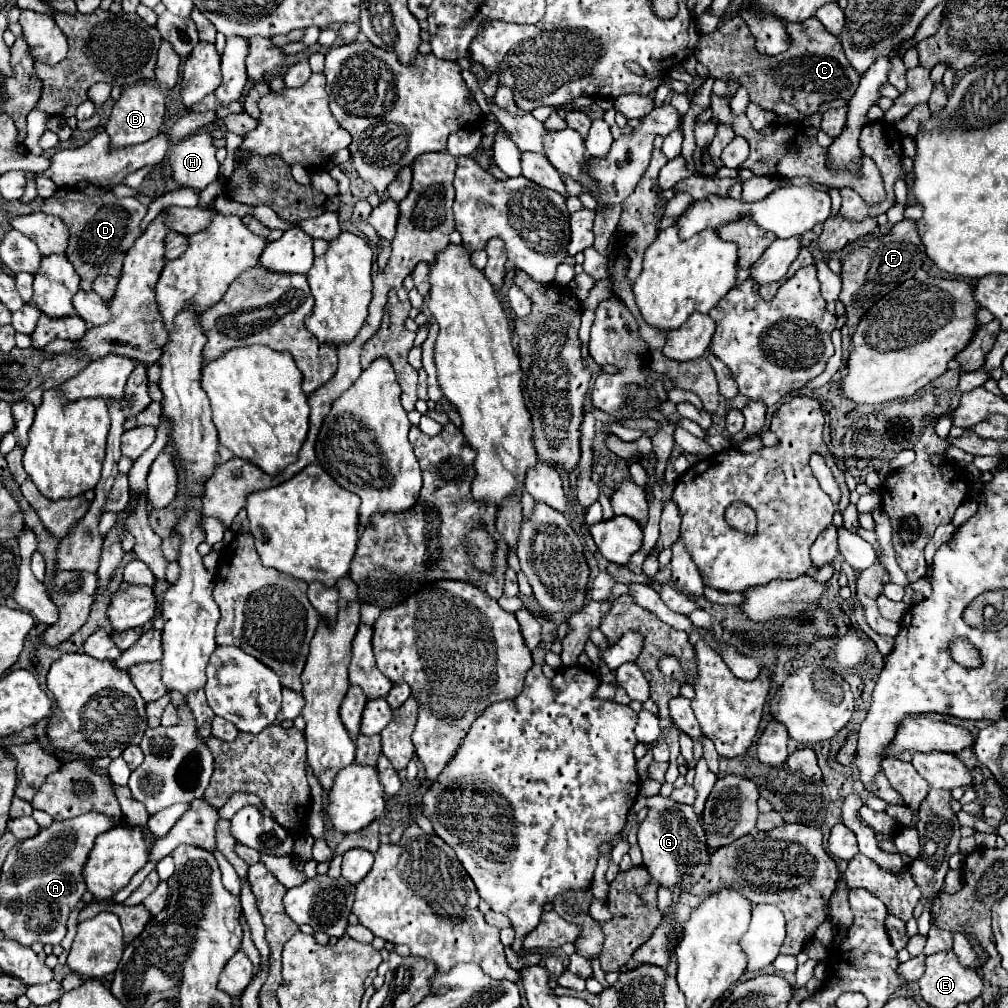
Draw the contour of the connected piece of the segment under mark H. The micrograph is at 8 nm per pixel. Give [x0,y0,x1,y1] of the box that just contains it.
[168,125,218,191]

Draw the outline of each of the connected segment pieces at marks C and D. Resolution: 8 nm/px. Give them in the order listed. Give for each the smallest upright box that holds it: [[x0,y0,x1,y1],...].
[[696,15,860,115],[42,191,146,291]]

